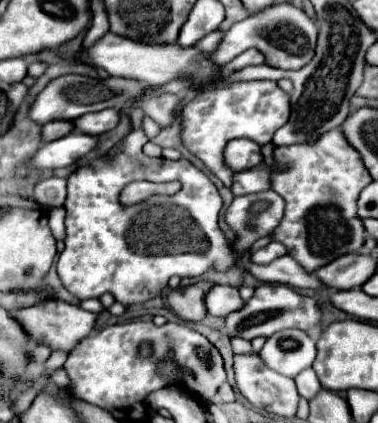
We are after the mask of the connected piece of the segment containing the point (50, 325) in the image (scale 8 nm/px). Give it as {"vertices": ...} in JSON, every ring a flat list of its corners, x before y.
{"vertices":[[44,298,36,306,16,312,16,318,20,320,22,326,26,326,26,332,30,332,30,336,34,336,34,342,48,344,52,350,70,352,70,348,74,348,78,344,78,340,86,338,92,332,98,314,86,312,80,306,72,306,72,304,64,302,64,300]]}

